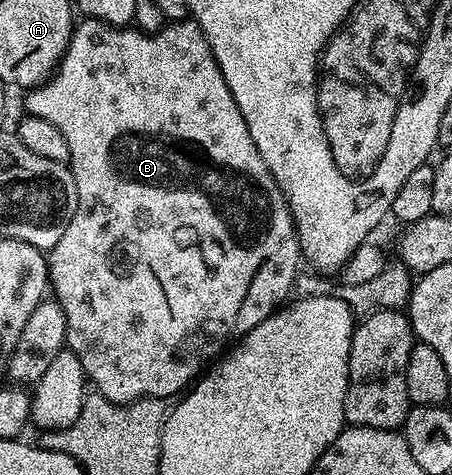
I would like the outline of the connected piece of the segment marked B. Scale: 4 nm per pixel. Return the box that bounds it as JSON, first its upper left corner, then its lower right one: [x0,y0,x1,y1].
[24,18,303,404]

